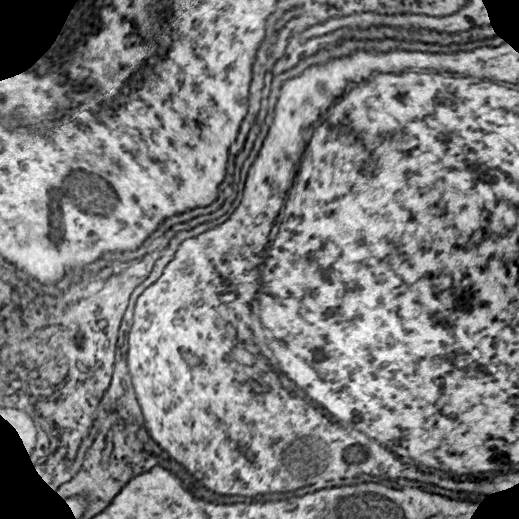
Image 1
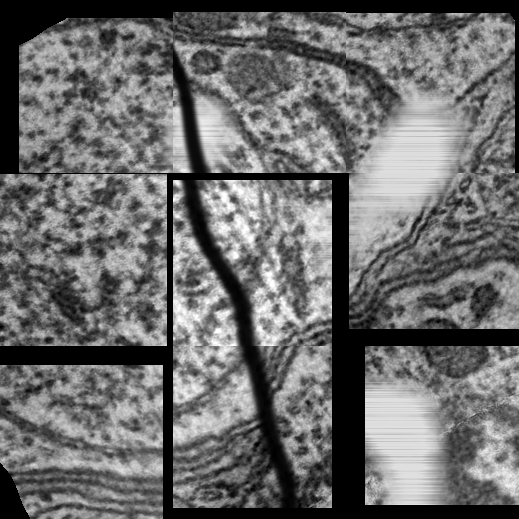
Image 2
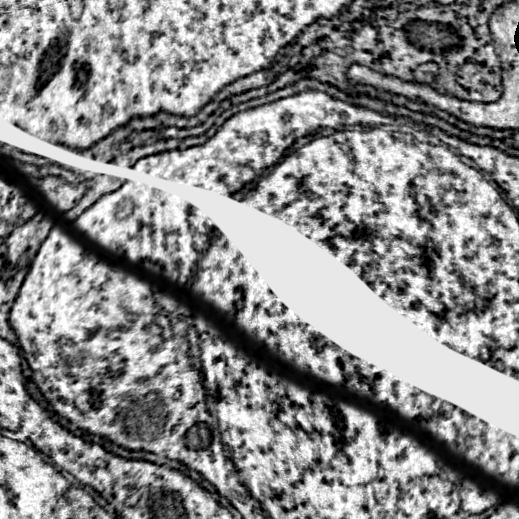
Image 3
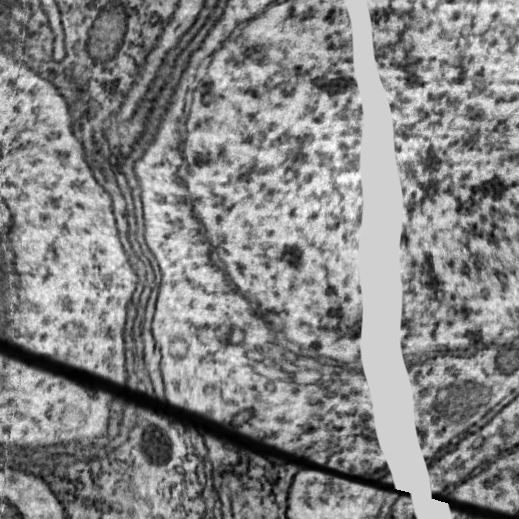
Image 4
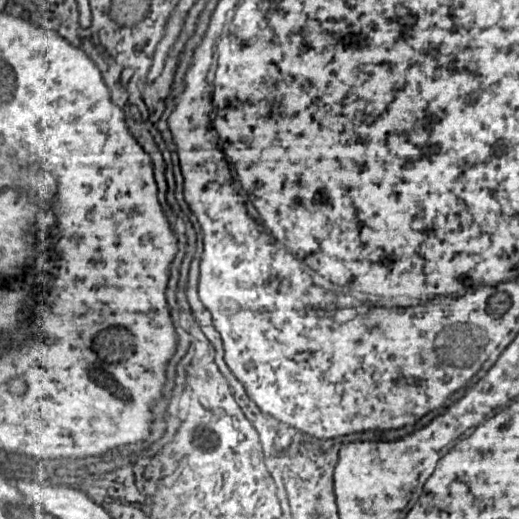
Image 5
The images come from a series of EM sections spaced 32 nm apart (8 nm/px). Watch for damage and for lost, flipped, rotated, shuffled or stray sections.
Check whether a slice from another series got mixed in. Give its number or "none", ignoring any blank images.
none

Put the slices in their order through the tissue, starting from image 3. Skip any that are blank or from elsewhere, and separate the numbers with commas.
3, 4, 5, 1, 2

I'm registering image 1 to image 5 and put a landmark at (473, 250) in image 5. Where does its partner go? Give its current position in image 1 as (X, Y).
(385, 405)

